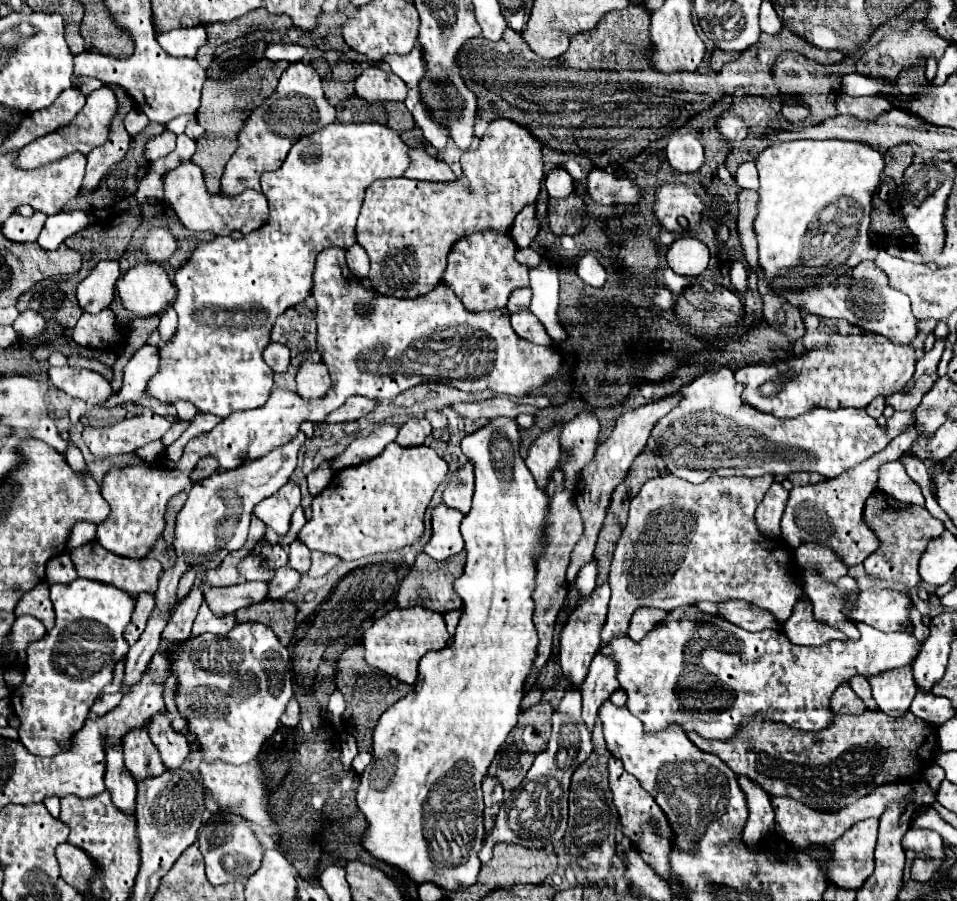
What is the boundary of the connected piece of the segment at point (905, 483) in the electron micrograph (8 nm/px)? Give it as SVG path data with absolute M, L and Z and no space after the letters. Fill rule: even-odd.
M892 461L888 465L880 467L880 479L878 479L878 489L888 493L890 497L906 503L906 501L916 501L922 503L922 491L920 487L906 475L904 467L900 465L900 461Z

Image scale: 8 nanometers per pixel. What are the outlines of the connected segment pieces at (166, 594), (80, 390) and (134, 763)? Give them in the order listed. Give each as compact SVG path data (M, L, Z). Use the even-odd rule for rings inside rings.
M300 431L296 435L296 441L288 441L288 445L282 445L280 449L272 449L272 453L264 455L260 461L252 461L248 465L242 465L240 469L232 469L228 473L214 473L212 477L194 483L192 491L188 493L186 505L176 515L176 531L174 531L174 549L176 549L176 565L166 569L160 577L160 587L156 591L156 607L154 613L148 619L148 625L142 633L142 637L136 641L136 645L130 647L126 655L125 674L121 690L128 693L132 685L136 685L150 663L152 655L156 653L160 645L160 633L166 625L166 619L170 617L170 605L176 603L176 587L178 579L190 571L190 569L218 569L222 565L222 559L238 549L244 547L248 537L248 525L252 517L254 505L258 505L262 499L274 495L292 475L298 461L298 451L304 445L306 435Z
M70 365L50 367L48 375L54 387L68 393L70 397L82 399L88 405L102 405L112 395L109 381L92 369L70 367Z
M144 725L144 729L134 729L134 733L126 733L122 743L126 769L134 775L136 781L166 771L164 761L160 761L160 753L156 753L156 747L148 737L148 725Z

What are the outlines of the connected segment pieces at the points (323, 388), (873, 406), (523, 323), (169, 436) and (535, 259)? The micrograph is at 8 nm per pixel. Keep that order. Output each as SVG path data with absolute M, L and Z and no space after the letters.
M304 361L296 375L298 383L298 395L304 399L318 399L324 397L324 393L330 389L330 373L328 367L320 363Z
M876 397L876 399L872 399L872 401L870 401L870 405L866 407L866 411L870 413L870 417L878 419L878 417L882 417L884 407L886 407L886 399L884 399L884 397Z
M528 309L512 315L512 327L518 333L518 337L522 337L526 341L532 341L538 345L552 345L552 339L548 337L544 325Z
M180 421L180 423L172 425L172 427L168 429L168 433L166 433L166 435L164 435L160 441L162 441L164 445L170 445L170 443L172 443L172 441L174 441L178 435L182 435L182 433L186 431L186 427L188 427L188 425L190 425L188 421Z
M526 247L526 249L518 249L518 251L516 251L516 259L518 259L520 263L524 263L526 267L536 267L542 257L540 257L532 247Z

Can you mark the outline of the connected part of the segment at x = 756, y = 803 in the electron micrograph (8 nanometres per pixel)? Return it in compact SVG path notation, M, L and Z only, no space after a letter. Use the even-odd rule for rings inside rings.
M738 777L738 781L740 781L742 791L746 793L748 807L750 807L750 817L744 827L744 841L758 843L774 827L774 813L772 813L770 797L750 777Z

